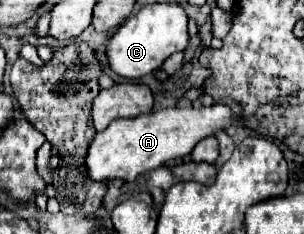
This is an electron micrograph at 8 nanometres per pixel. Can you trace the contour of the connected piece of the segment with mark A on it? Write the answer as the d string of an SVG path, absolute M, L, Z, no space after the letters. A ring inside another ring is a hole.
M224 104L202 108L164 108L136 118L118 118L106 130L94 136L86 154L86 170L96 182L110 178L134 182L140 174L166 164L166 160L190 154L202 138L226 128L228 122L230 108Z

